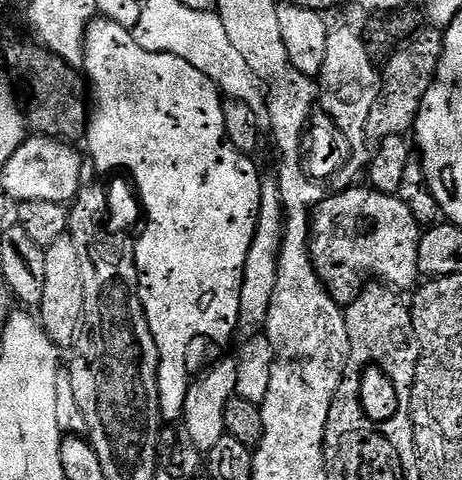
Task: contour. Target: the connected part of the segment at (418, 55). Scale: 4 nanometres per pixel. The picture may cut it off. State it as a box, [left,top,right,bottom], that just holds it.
[366,26,443,146]

